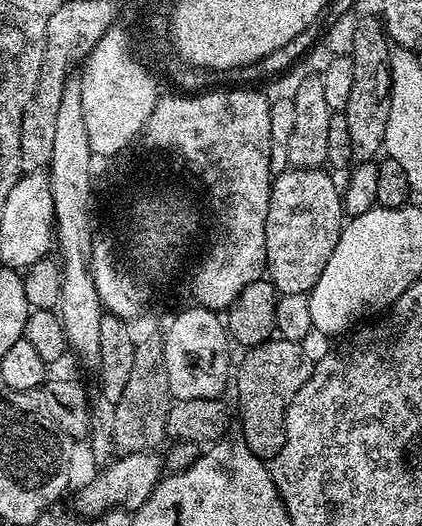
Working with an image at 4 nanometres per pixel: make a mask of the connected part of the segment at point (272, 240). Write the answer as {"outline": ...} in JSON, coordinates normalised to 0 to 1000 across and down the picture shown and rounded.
{"outline":[[[685,317],[645,342],[640,390],[630,397],[630,523],[664,561],[727,561],[754,527],[763,527],[763,511],[773,511],[791,466],[801,466],[806,433],[820,416],[810,363],[773,327],[744,317]]]}

